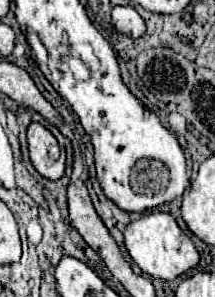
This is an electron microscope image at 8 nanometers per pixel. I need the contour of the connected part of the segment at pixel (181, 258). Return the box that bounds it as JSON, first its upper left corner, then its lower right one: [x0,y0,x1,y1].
[123,211,199,281]

